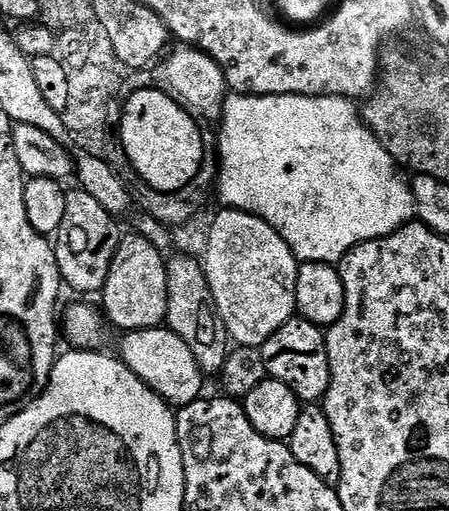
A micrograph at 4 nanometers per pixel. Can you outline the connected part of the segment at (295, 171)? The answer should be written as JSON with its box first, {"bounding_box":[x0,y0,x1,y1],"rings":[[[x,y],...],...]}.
{"bounding_box":[216,95,416,265],"rings":[[[230,95],[226,98],[226,104],[222,107],[222,115],[220,118],[220,132],[217,134],[218,142],[218,157],[221,161],[221,168],[218,171],[218,178],[216,184],[216,197],[217,200],[222,200],[221,204],[228,209],[239,209],[245,213],[251,213],[267,221],[271,227],[273,227],[283,239],[285,239],[290,245],[290,250],[298,258],[299,262],[305,263],[307,261],[319,261],[325,265],[334,265],[341,262],[342,258],[350,252],[351,249],[356,248],[357,245],[363,245],[365,241],[375,241],[381,237],[387,237],[390,233],[395,233],[402,225],[407,224],[415,216],[416,202],[414,200],[414,192],[411,189],[411,182],[402,178],[398,172],[400,172],[400,166],[397,161],[394,160],[394,156],[389,153],[388,150],[378,142],[378,137],[369,127],[366,126],[366,122],[362,120],[362,115],[357,105],[351,98],[348,97],[301,97],[300,95],[268,95],[267,97],[247,97],[245,95]]]}

